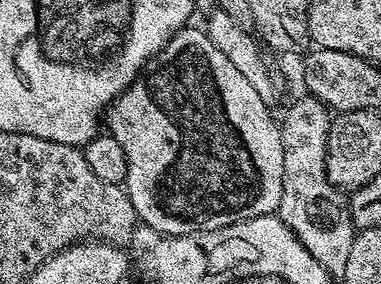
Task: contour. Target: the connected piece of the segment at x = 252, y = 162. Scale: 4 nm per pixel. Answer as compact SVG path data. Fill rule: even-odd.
M185 26L179 32L175 32L164 43L163 50L148 61L140 75L128 85L125 92L116 99L115 104L108 107L106 113L107 135L114 137L118 146L122 146L122 150L126 154L128 173L122 187L134 206L137 221L143 227L145 224L146 227L160 232L156 234L161 237L193 236L196 232L213 232L219 228L237 224L240 220L270 216L279 209L282 198L282 154L284 147L280 137L280 124L277 117L275 120L271 110L268 109L270 107L269 101L263 100L258 94L258 90L254 90L254 86L250 86L250 82L246 82L244 75L234 67L234 62L230 62L230 58L226 58L226 54L222 54L222 50L218 50L218 46L214 46L214 42L210 42L207 31L200 29L199 32L198 29L192 27Z

